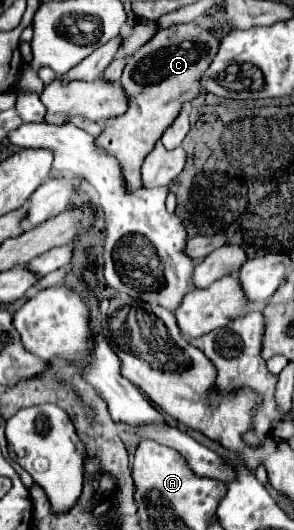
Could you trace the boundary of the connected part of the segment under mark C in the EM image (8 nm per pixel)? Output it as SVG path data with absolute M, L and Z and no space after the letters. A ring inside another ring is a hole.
M182 23L160 29L144 47L140 47L126 63L122 87L130 97L130 107L124 115L106 121L106 129L96 143L110 151L124 167L124 179L130 187L140 187L140 169L146 155L154 149L162 133L180 115L184 103L200 95L202 71L218 53L222 37L230 29L212 29L202 23Z

